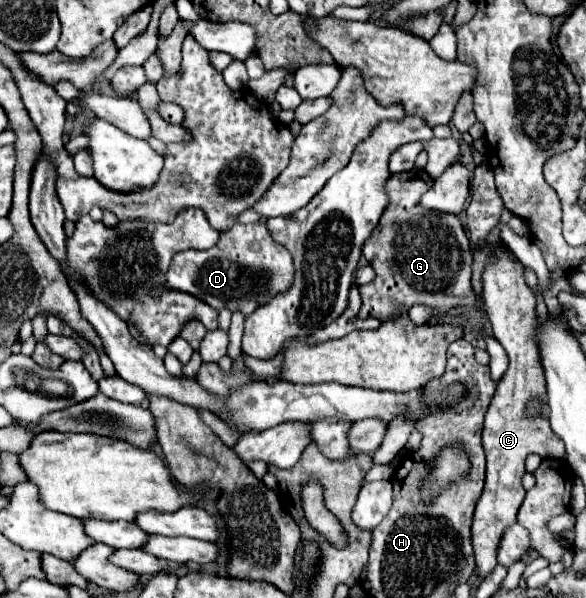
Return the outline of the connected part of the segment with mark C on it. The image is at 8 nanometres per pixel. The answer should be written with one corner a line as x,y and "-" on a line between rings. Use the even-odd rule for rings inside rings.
498,252
496,260
486,266
486,272
482,274
482,282
484,282
482,298
488,310
492,334
504,346
510,358
510,366
502,376
502,380
498,382
492,404
486,412
484,432
482,432
482,448
486,454
486,486
476,504
474,522
472,522
472,548
476,560
474,572
480,582
484,582
488,574
492,574
492,570
498,566
496,556
498,556
498,544
502,540
504,530
516,524
516,514
526,494
526,490
520,484
526,456
530,452
536,452
540,456
564,458
564,444
552,432
548,418
526,416
526,402
532,396
546,394
546,384
544,384
544,372
540,362
540,348
536,340
536,328
538,328
536,300
532,290
524,282
524,266
516,262
512,256
508,256
506,252

